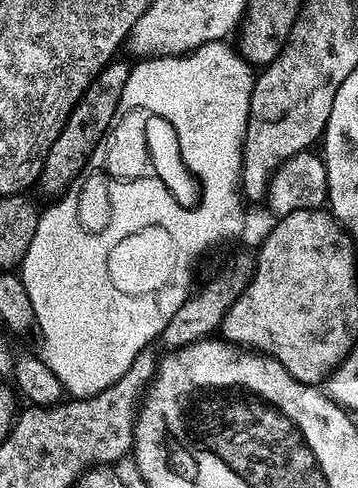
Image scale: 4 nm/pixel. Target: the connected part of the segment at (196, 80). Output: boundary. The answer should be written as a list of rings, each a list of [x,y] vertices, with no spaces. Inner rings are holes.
[[[226,41],[211,42],[195,50],[189,51],[187,54],[179,54],[175,57],[144,57],[134,63],[129,74],[129,80],[125,80],[125,88],[121,92],[121,100],[119,101],[120,110],[128,110],[128,108],[137,108],[138,106],[147,106],[147,110],[159,110],[159,117],[163,117],[173,126],[173,132],[177,134],[177,144],[180,145],[181,160],[187,159],[187,134],[239,134],[242,138],[247,131],[247,121],[249,120],[249,100],[251,99],[251,90],[255,86],[255,78],[253,77],[252,67],[247,59],[238,49],[235,50]]]

